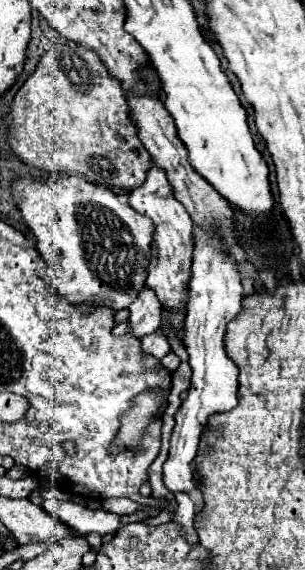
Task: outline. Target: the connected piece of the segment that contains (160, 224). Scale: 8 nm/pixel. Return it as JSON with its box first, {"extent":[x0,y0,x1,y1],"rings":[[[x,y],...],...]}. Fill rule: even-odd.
{"extent":[129,161,193,331],"rings":[[[151,161],[151,169],[147,171],[147,179],[141,187],[129,193],[129,203],[133,209],[153,221],[153,249],[149,261],[149,277],[147,285],[157,293],[161,305],[169,307],[169,319],[175,331],[183,329],[183,315],[179,315],[181,303],[187,299],[187,283],[189,283],[189,267],[193,255],[193,221],[189,219],[187,209],[173,197],[173,187],[161,167]]]}

